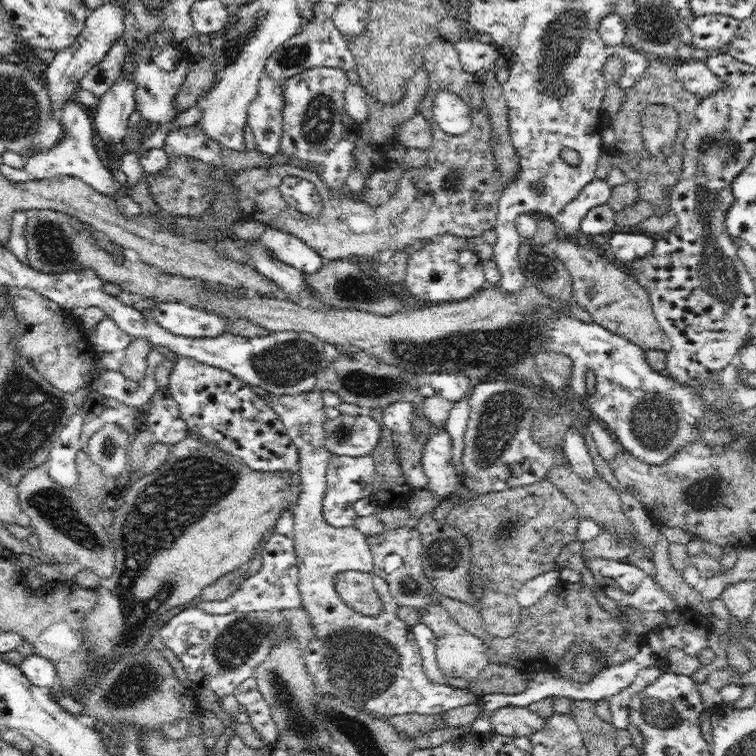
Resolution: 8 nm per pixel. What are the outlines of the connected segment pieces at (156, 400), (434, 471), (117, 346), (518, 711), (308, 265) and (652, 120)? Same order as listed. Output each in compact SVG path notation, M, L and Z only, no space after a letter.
M168 388L158 389L151 396L147 413L142 414L142 424L154 433L156 442L174 446L190 433Z
M445 428L432 431L423 445L421 464L428 477L427 488L446 498L459 483L453 465L452 437Z
M108 316L96 325L88 338L99 353L124 350L131 341L131 336L122 331Z
M502 707L497 708L494 714L490 714L492 732L512 738L529 738L532 734L542 731L546 724L546 719L540 718L528 707Z
M268 227L260 240L277 260L292 265L300 272L316 272L324 263L318 252L286 231Z
M650 104L640 118L644 146L662 161L673 153L673 144L679 129L679 116L670 105Z

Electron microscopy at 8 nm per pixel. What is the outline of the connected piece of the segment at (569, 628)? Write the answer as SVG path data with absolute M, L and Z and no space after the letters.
M560 578L558 584L552 586L538 603L521 609L520 624L506 638L488 633L480 619L480 612L472 604L450 597L440 598L440 604L456 623L484 643L490 663L507 665L524 676L539 671L554 672L576 642L591 644L599 659L606 663L628 633L626 618L613 618L610 611L596 601L595 589L582 580L572 583Z

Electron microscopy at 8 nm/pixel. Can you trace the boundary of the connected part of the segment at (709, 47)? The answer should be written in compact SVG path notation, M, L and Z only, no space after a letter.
M705 14L697 16L692 20L692 44L694 48L704 48L709 54L715 54L725 51L729 42L736 36L738 32L739 20L726 16L726 14Z

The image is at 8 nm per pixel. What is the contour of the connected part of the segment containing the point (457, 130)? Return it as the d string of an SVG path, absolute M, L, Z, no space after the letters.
M441 88L434 96L432 112L439 127L446 134L460 136L471 128L471 108L462 98L446 88Z

